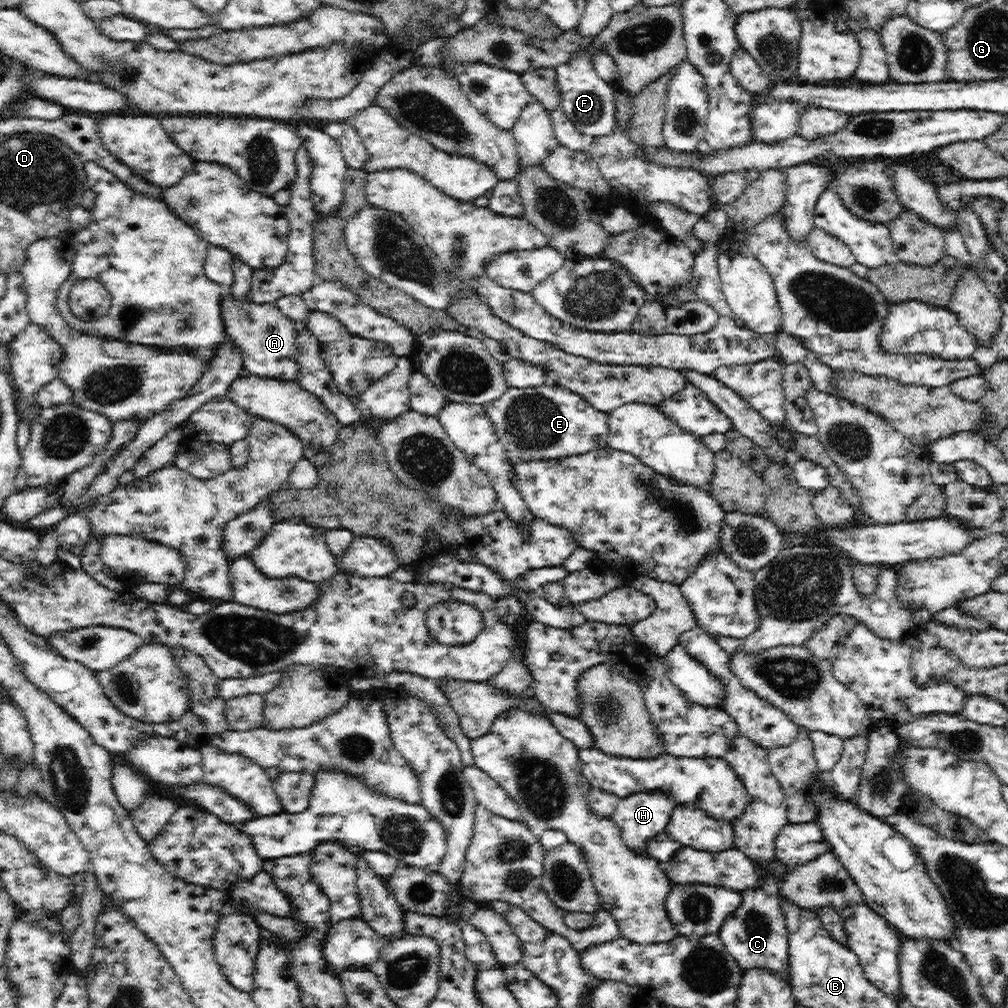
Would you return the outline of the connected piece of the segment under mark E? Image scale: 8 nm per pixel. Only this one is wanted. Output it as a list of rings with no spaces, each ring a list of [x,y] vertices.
[[[550,382],[531,388],[509,387],[502,397],[484,406],[512,462],[563,459],[609,447],[608,413],[594,409],[576,392]]]

